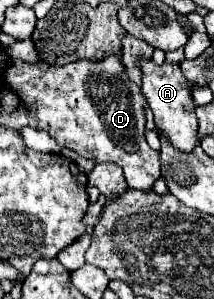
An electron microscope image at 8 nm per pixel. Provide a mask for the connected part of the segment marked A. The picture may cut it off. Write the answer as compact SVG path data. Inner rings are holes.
M141 59L141 89L147 99L147 105L151 107L155 115L155 123L161 135L165 135L173 147L179 151L191 151L197 145L197 117L195 117L195 103L189 91L189 83L181 73L181 67L177 63L161 63L155 65L151 59Z

